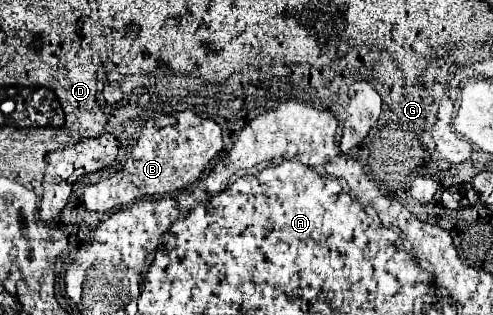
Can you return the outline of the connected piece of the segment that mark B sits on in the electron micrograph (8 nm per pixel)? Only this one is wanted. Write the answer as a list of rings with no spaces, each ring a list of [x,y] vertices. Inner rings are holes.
[[[177,111],[173,115],[149,119],[133,153],[119,153],[107,167],[109,175],[85,187],[85,205],[91,205],[91,211],[109,211],[113,207],[127,207],[143,197],[185,189],[199,179],[221,149],[221,127],[215,121],[195,115],[193,111]]]

